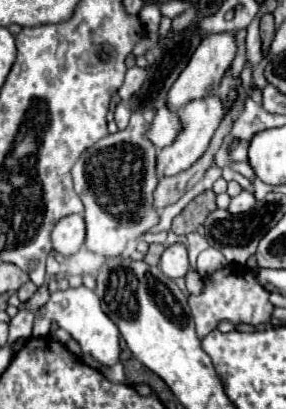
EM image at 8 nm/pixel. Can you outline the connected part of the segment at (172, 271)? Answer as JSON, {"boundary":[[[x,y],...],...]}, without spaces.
{"boundary":[[[174,243],[174,245],[166,247],[166,251],[162,253],[162,259],[160,259],[160,269],[170,279],[184,277],[188,273],[188,253],[186,253],[186,247],[182,243]]]}

